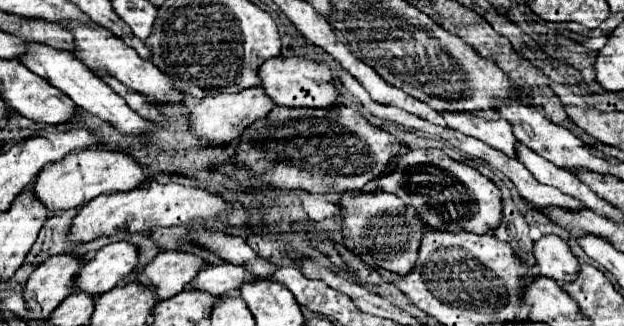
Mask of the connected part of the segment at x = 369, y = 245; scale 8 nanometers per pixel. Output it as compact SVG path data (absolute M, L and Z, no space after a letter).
M345 191L339 195L339 215L347 229L345 237L353 241L353 253L359 253L365 265L371 269L387 269L397 275L407 275L411 271L427 225L423 219L415 217L415 209L403 205L403 199L385 191Z

